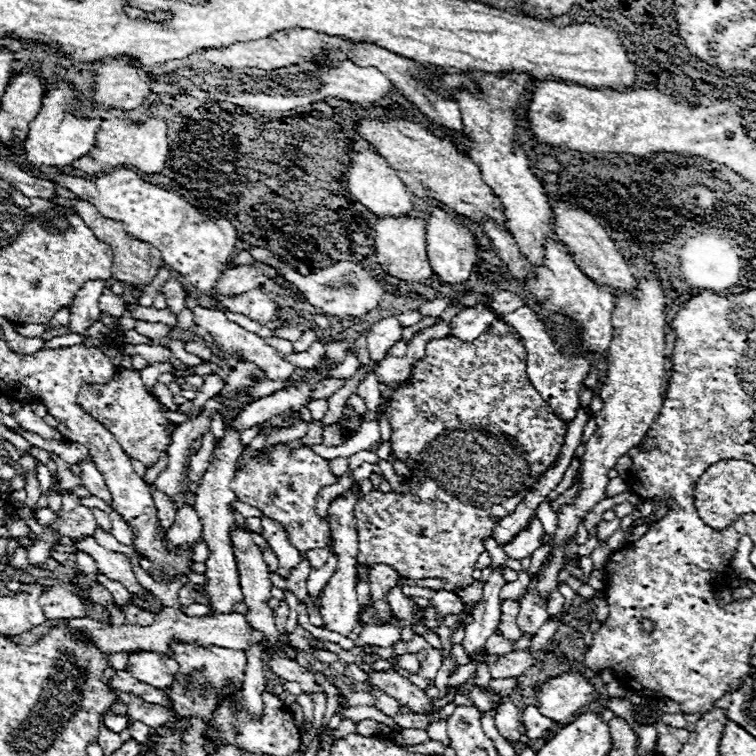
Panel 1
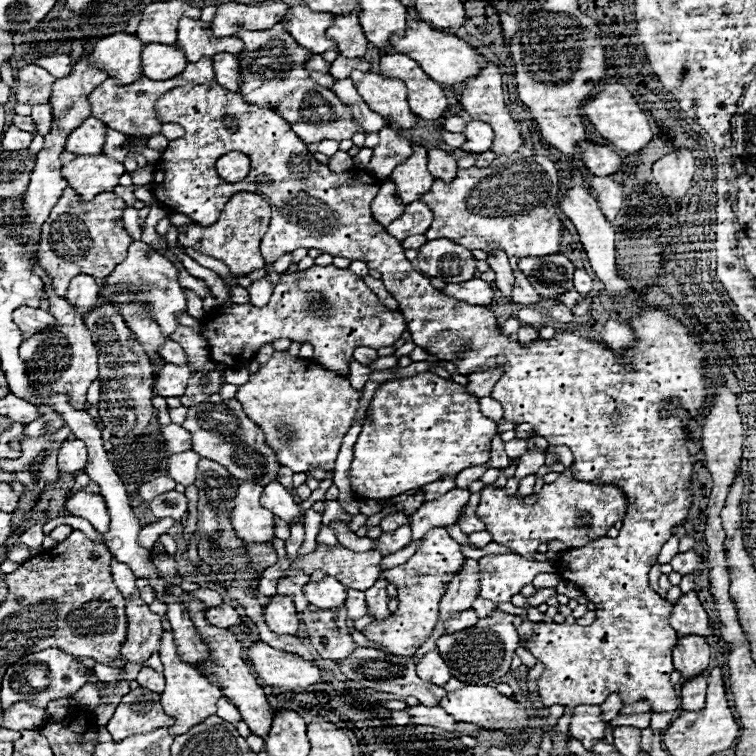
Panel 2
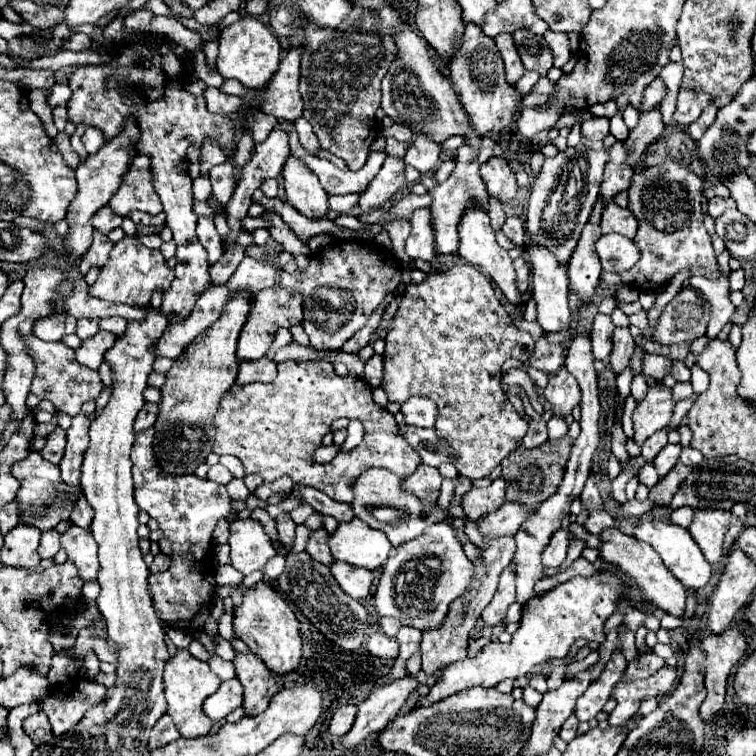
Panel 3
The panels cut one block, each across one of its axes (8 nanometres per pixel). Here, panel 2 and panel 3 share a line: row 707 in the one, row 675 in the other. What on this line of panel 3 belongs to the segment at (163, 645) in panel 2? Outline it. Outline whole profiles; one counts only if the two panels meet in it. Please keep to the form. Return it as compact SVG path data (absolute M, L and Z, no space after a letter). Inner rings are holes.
M178 648L176 656L166 662L164 668L164 694L168 702L168 714L172 716L176 728L184 738L198 738L208 734L212 728L212 720L202 712L202 702L214 694L220 686L220 678L210 670L208 662L194 658L188 648Z

